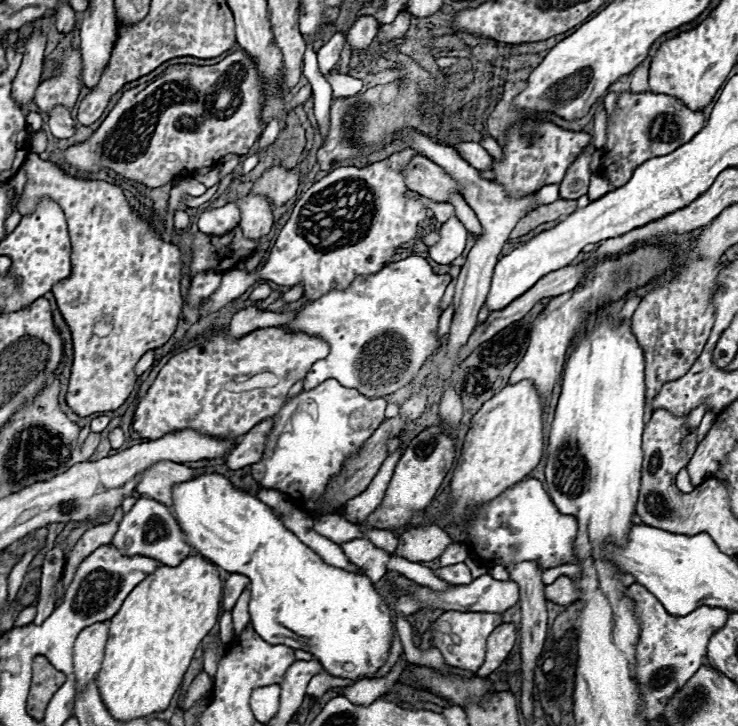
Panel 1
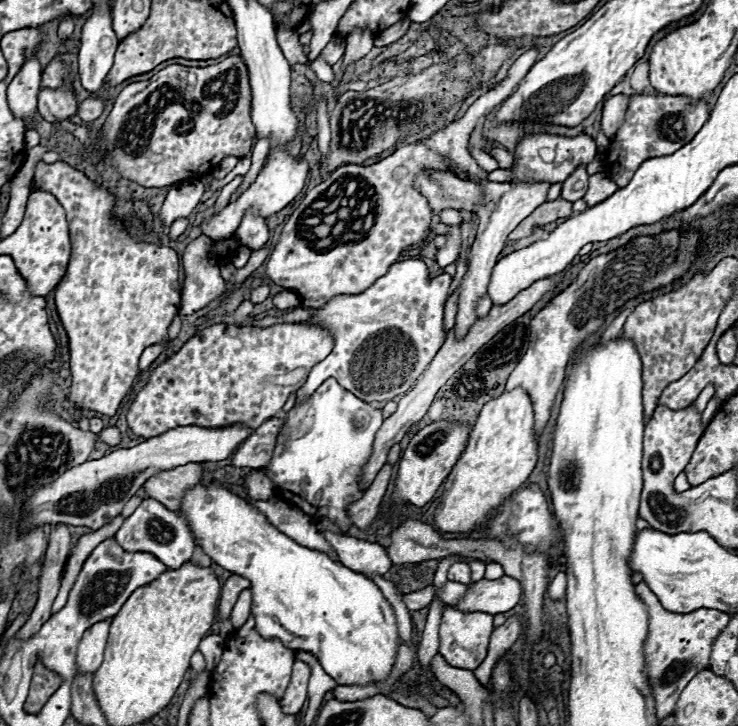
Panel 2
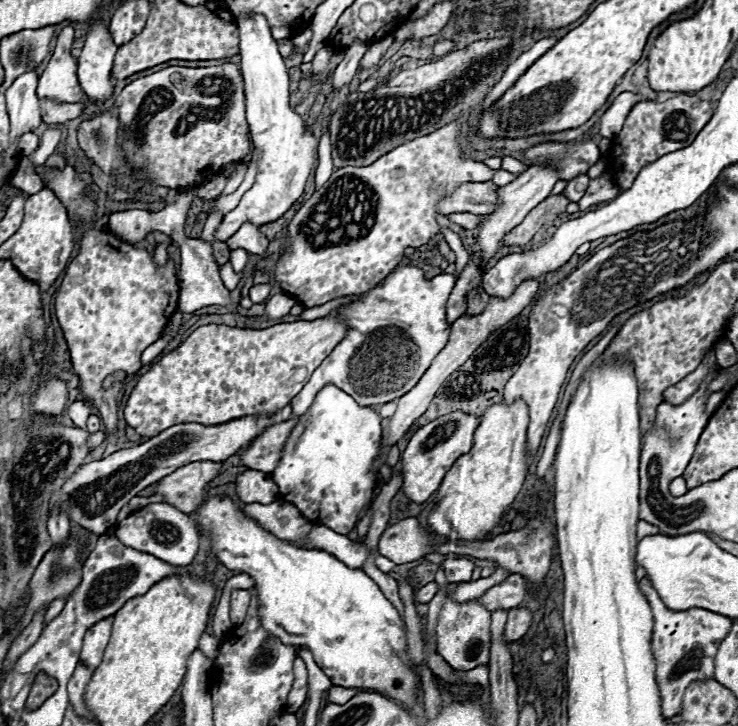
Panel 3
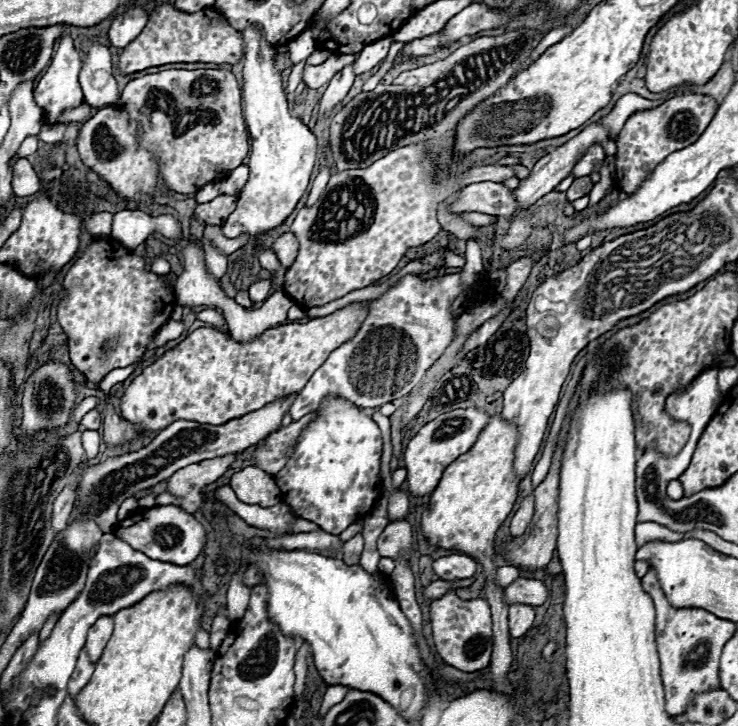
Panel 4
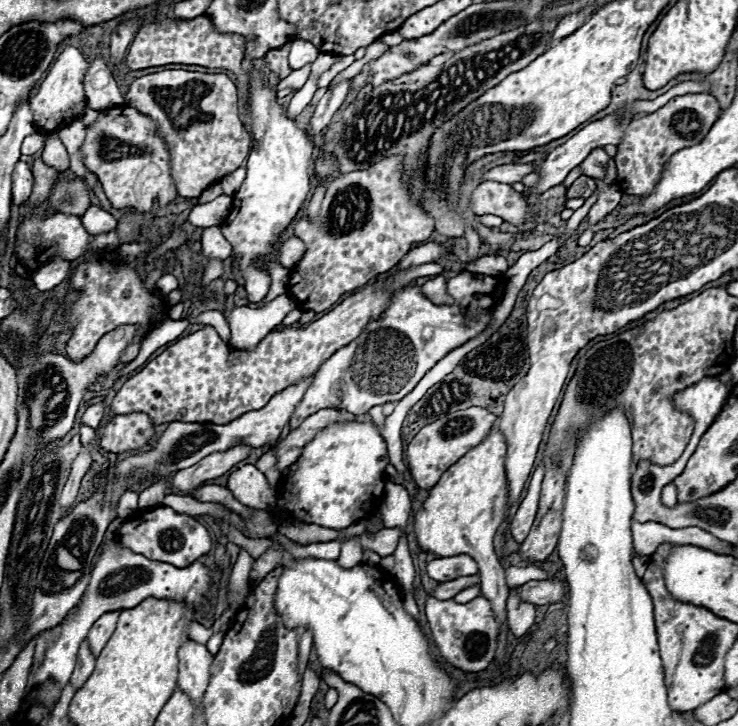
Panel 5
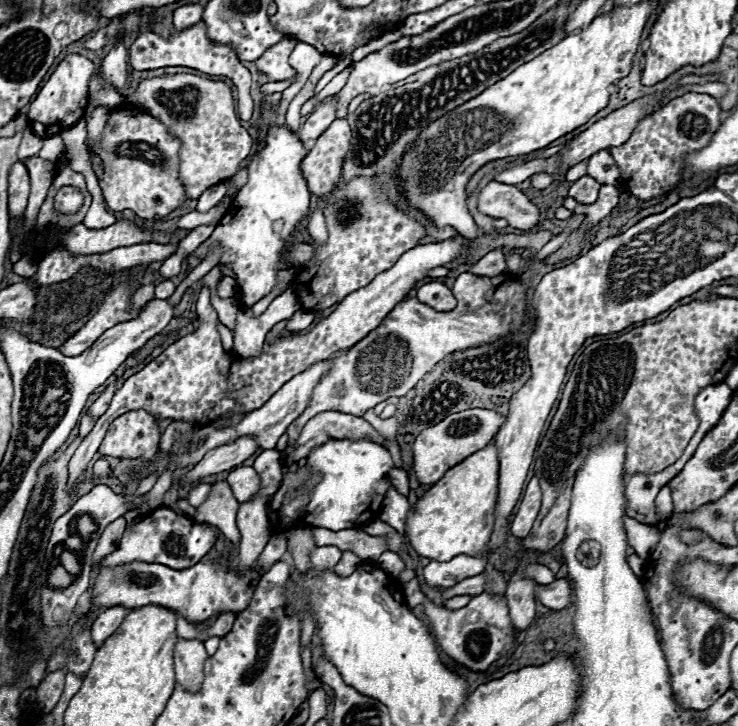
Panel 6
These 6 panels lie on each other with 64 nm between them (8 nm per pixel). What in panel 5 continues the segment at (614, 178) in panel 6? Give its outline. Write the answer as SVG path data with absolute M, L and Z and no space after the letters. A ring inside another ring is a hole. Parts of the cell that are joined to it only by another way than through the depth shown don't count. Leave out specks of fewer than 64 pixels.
M596 148L580 166L582 166L582 172L586 176L592 176L592 178L604 178L606 176L606 166L610 162L610 156L602 150L602 148Z

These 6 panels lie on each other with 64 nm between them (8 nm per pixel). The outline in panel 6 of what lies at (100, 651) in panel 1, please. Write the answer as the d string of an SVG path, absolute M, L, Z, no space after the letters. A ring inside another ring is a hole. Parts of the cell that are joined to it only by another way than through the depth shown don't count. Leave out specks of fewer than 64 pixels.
M112 606L112 608L106 608L98 614L96 622L92 624L92 640L96 646L100 646L108 636L112 636L120 622L124 620L124 616L128 616L128 612L132 612L132 608L126 608L126 606Z

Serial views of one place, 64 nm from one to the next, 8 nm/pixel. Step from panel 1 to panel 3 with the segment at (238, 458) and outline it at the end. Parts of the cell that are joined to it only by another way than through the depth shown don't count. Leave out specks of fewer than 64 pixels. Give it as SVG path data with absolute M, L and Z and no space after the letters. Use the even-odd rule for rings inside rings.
M292 418L288 422L278 422L270 428L266 428L242 454L242 462L246 468L262 470L262 472L274 472L276 464L280 462L282 450L286 446L288 436L292 434L294 426L298 422Z

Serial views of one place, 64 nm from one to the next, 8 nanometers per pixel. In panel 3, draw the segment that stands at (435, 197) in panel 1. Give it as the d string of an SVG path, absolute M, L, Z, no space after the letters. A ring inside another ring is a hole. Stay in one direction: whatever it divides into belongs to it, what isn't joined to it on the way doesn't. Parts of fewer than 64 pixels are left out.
M468 182L462 184L454 194L438 202L438 212L454 214L454 212L472 212L472 214L488 214L498 208L498 194L494 182Z

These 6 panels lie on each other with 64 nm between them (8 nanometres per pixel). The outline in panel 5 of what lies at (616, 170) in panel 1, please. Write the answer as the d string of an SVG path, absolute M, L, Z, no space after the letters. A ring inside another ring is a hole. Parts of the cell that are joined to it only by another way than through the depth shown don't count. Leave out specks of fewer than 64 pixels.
M686 94L672 98L660 110L634 118L626 128L624 140L618 144L618 152L614 156L620 186L626 194L648 196L652 188L660 182L660 172L664 172L672 154L680 148L690 148L692 144L700 144L708 134L708 128L716 124L720 116L720 104L710 94Z

